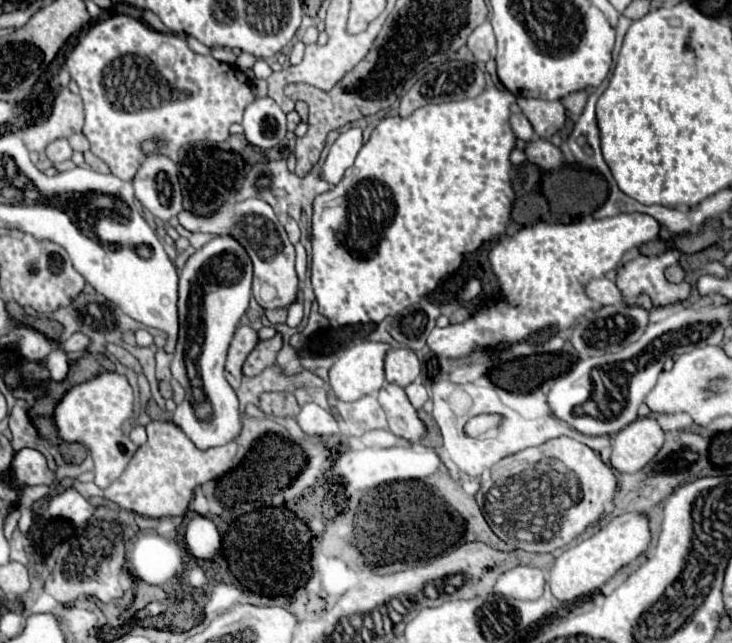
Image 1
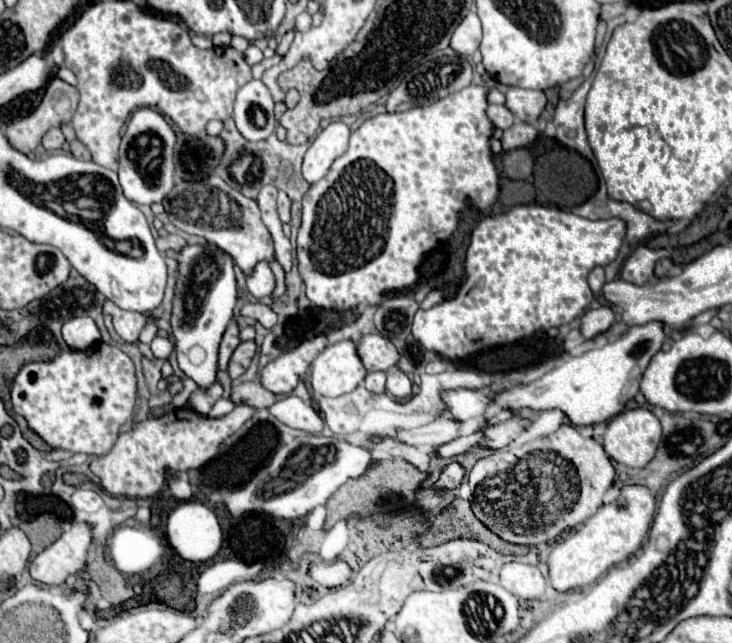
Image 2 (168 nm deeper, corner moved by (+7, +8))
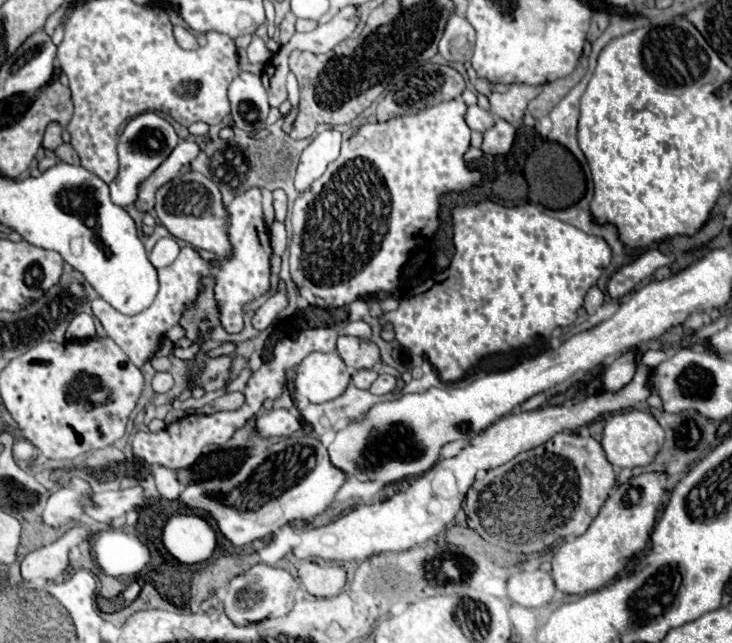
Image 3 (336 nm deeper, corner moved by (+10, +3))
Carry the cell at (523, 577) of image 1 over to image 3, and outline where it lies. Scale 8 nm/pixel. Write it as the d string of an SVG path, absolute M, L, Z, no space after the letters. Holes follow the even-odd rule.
M522 571L508 579L508 597L524 607L546 605L554 593L554 581L546 571Z

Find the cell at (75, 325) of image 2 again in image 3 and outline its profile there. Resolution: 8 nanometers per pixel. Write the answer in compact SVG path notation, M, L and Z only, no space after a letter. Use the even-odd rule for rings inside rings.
M80 313L72 319L72 323L66 329L66 339L76 339L76 341L84 341L84 339L92 339L96 337L96 329L94 329L94 319L86 313Z

